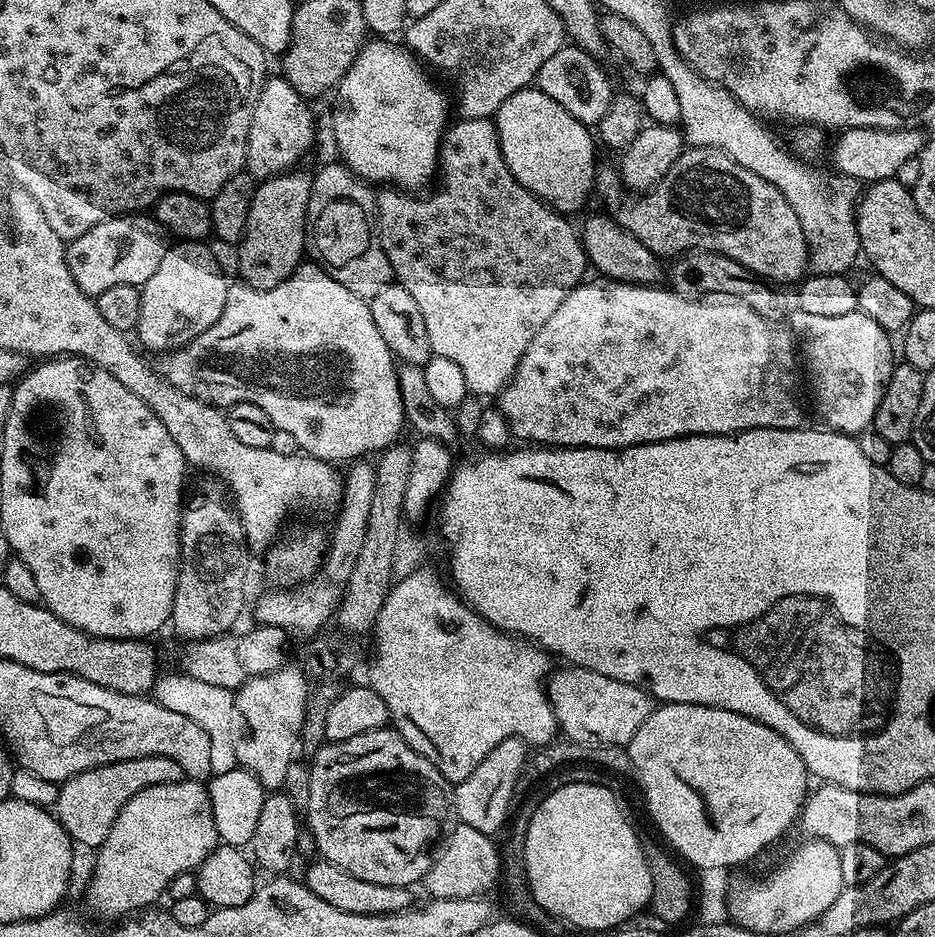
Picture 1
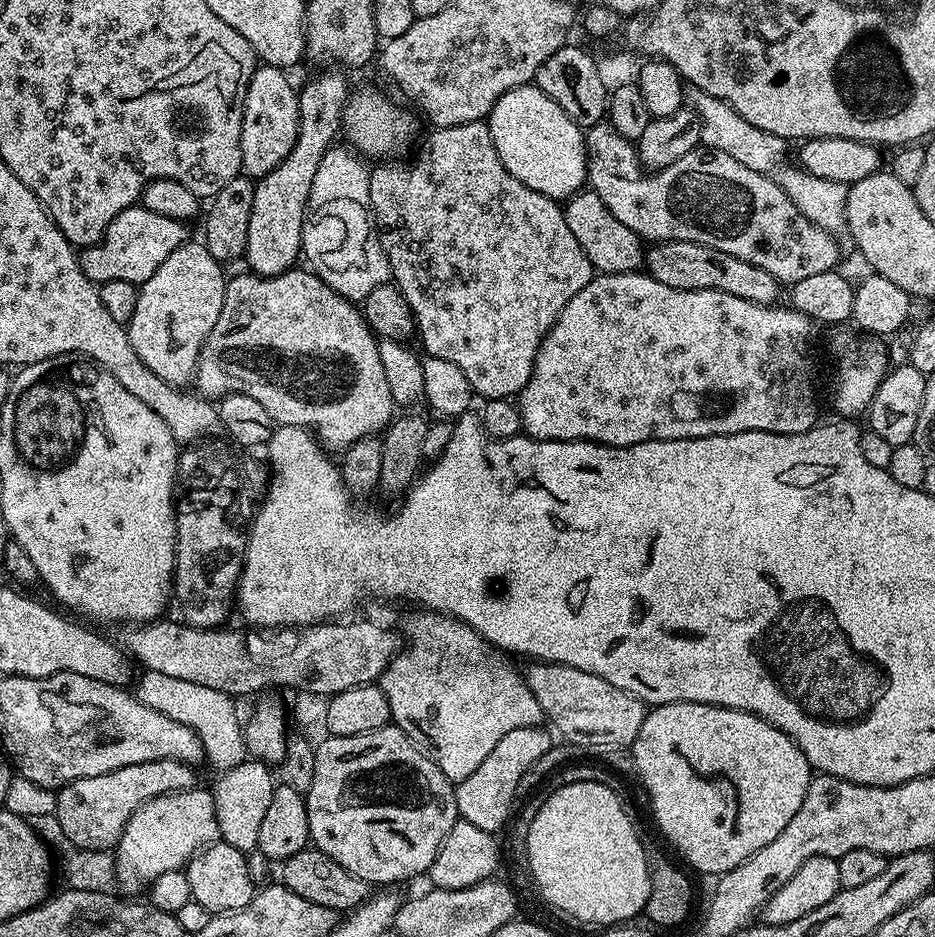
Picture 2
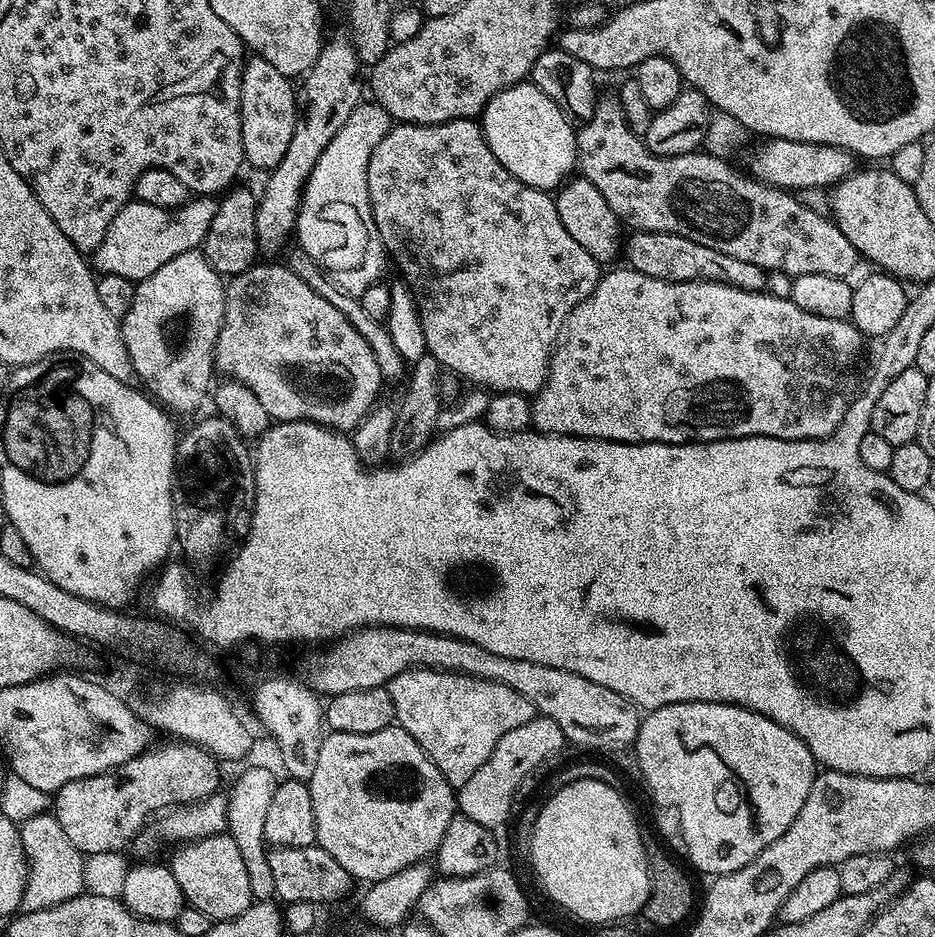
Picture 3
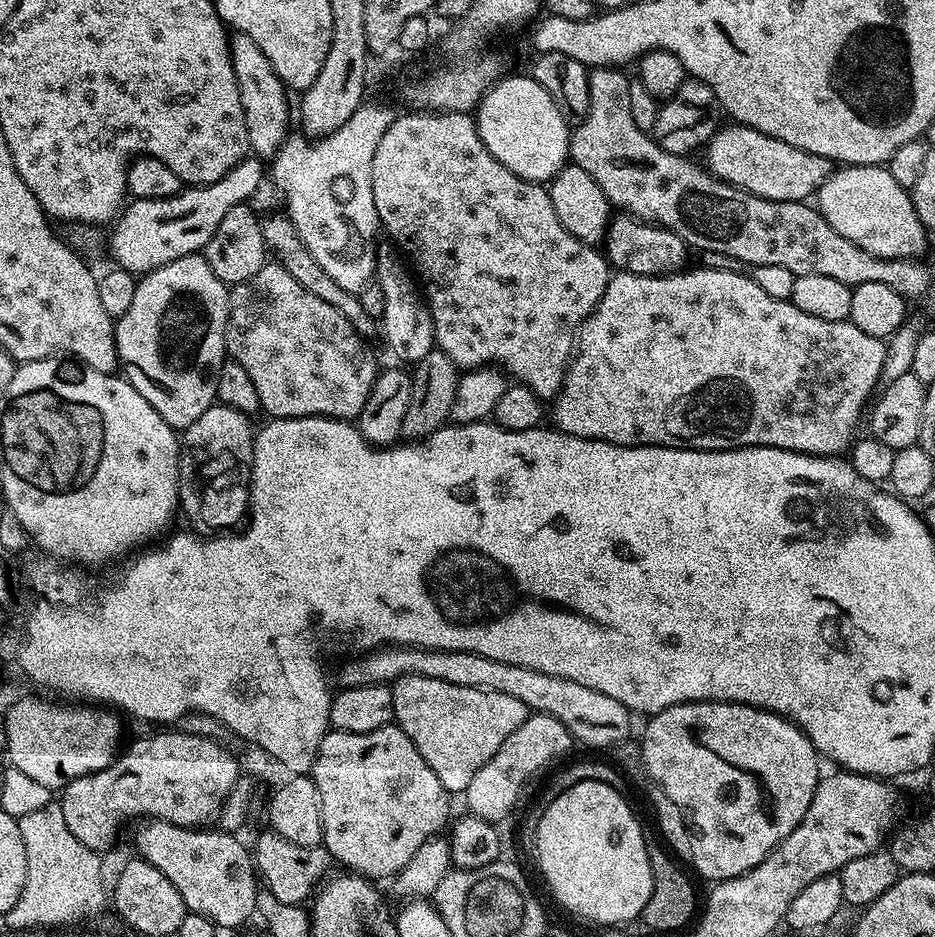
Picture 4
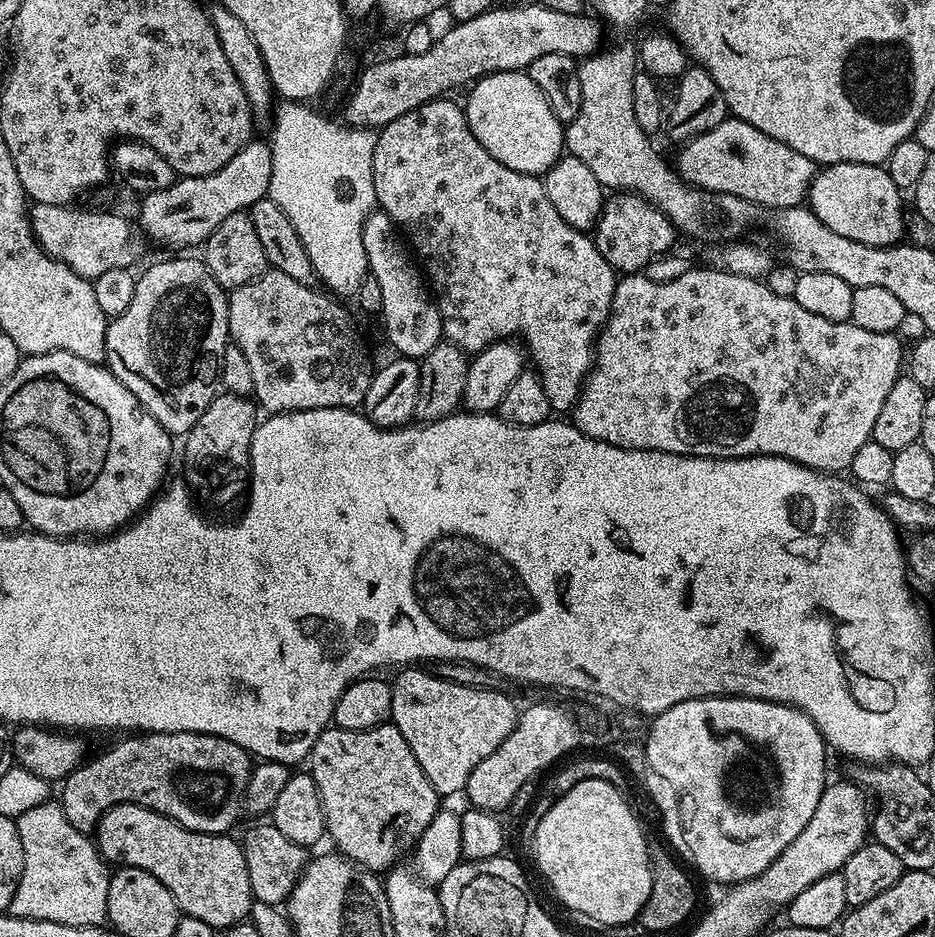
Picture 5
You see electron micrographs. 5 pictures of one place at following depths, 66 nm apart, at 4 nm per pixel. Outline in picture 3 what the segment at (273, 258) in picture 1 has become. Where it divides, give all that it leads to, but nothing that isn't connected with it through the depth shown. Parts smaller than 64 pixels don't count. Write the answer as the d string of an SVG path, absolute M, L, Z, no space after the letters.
M336 36L327 41L321 48L314 66L305 72L295 89L296 125L293 138L278 162L276 168L267 173L268 181L264 189L259 189L256 201L257 249L265 257L272 258L275 252L285 251L284 243L293 239L296 231L296 219L300 213L300 197L314 170L314 162L322 158L322 150L330 146L334 134L346 126L350 114L362 103L360 91L365 91L366 84L360 81L360 55L356 53L355 43L344 36Z

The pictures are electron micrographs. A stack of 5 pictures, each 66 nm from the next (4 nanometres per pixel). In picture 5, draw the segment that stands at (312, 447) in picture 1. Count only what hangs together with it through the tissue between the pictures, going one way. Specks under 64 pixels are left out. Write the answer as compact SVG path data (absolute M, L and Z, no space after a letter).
M275 270L262 273L246 286L231 289L227 298L228 334L231 343L237 344L242 354L246 354L250 375L254 377L254 399L263 411L265 408L265 413L363 405L374 364L368 361L368 352L356 333L356 324L348 317L339 299L316 288L302 286L302 282L294 282L294 278Z

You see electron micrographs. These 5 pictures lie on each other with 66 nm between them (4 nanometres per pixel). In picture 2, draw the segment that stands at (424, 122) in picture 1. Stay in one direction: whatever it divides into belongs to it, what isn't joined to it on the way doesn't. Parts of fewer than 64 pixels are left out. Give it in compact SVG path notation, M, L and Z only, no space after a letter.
M364 88L361 92L353 91L344 108L342 132L345 137L348 135L347 143L361 157L373 156L373 161L388 162L393 158L403 157L400 155L411 146L412 139L420 128L421 121L417 113L413 109L412 112L408 108L399 108L398 105L391 104L387 94L379 92L376 88Z

